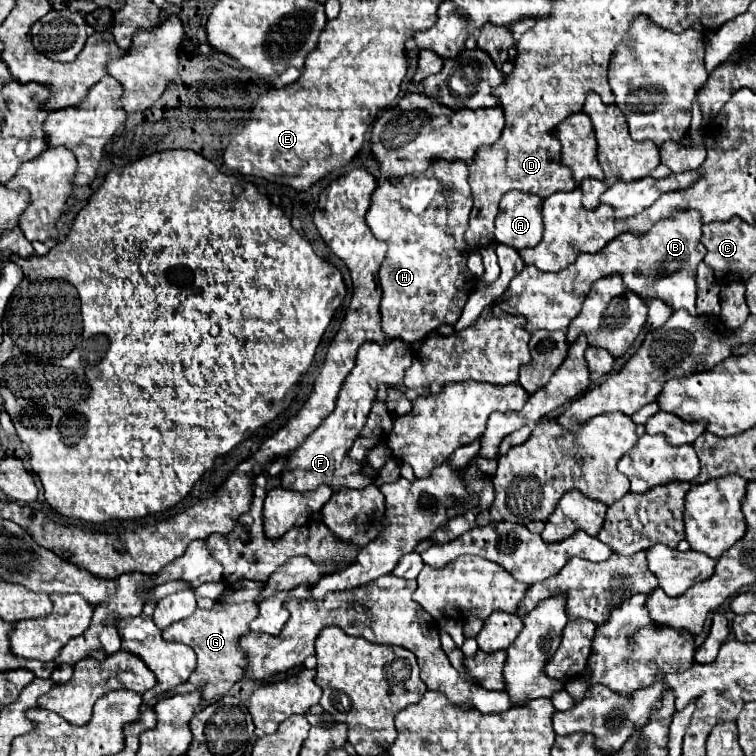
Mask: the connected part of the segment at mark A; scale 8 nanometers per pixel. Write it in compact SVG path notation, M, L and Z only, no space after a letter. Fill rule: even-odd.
M509 191L501 197L495 237L497 243L525 249L535 247L541 241L543 221L541 221L543 199L531 193Z

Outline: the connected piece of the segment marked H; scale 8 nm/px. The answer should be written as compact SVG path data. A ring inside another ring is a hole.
M433 163L423 181L419 179L403 179L397 185L389 181L381 183L371 197L371 207L367 211L367 225L377 239L383 239L387 247L385 261L379 269L379 285L383 291L381 297L381 327L389 339L401 339L405 343L419 343L439 325L455 325L469 295L477 287L477 277L467 269L467 257L471 249L467 247L463 233L469 227L471 213L471 195L467 183L467 165L465 163Z

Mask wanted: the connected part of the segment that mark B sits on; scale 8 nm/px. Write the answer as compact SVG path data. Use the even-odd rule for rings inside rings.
M683 211L681 215L673 215L673 219L655 223L641 237L625 233L613 239L595 255L579 255L577 261L571 263L565 271L541 273L535 267L527 265L519 275L511 279L507 291L497 299L497 305L509 315L523 315L527 319L525 329L529 333L537 329L565 331L571 319L577 317L577 311L581 311L581 303L591 285L601 277L621 275L625 289L637 293L643 301L661 299L671 305L673 311L687 309L691 315L697 315L695 273L697 265L705 257L705 247L699 241L701 227L703 223L697 219L697 215L693 215L693 211Z

